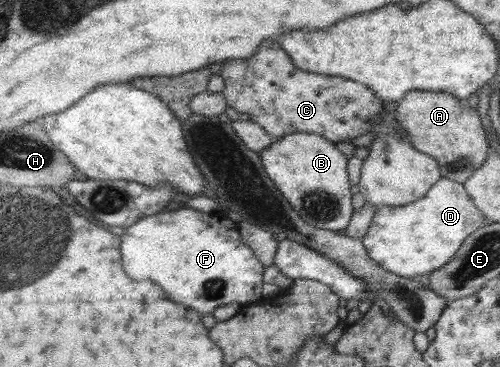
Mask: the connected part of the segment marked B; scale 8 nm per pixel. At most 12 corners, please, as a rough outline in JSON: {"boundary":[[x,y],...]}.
{"boundary":[[315,133],[260,157],[303,221],[340,232],[355,187],[349,155]]}

